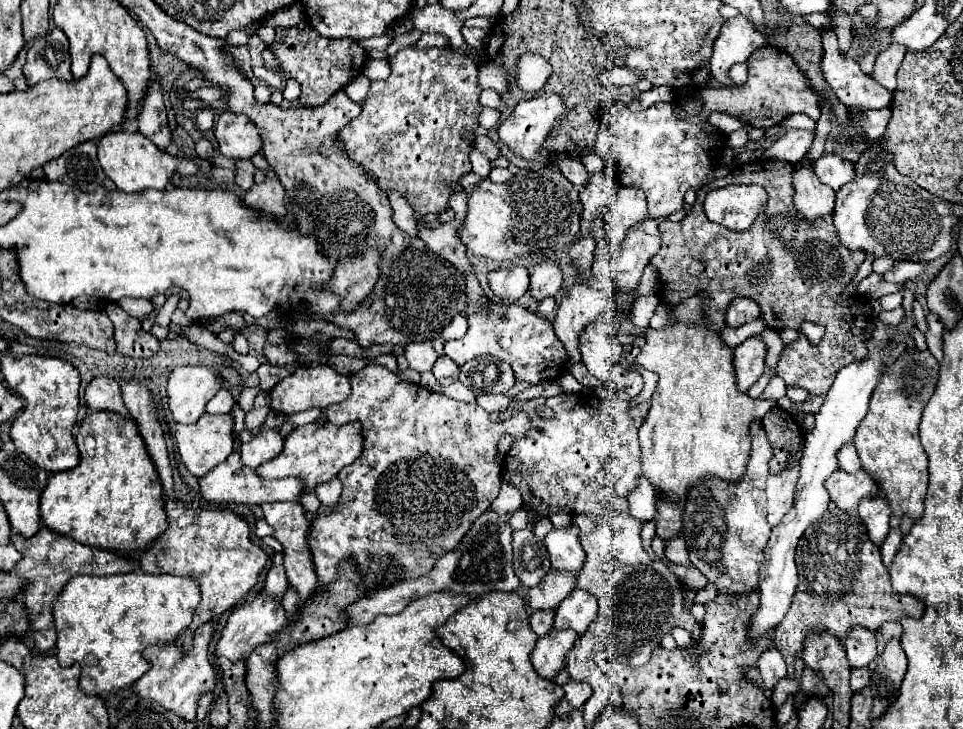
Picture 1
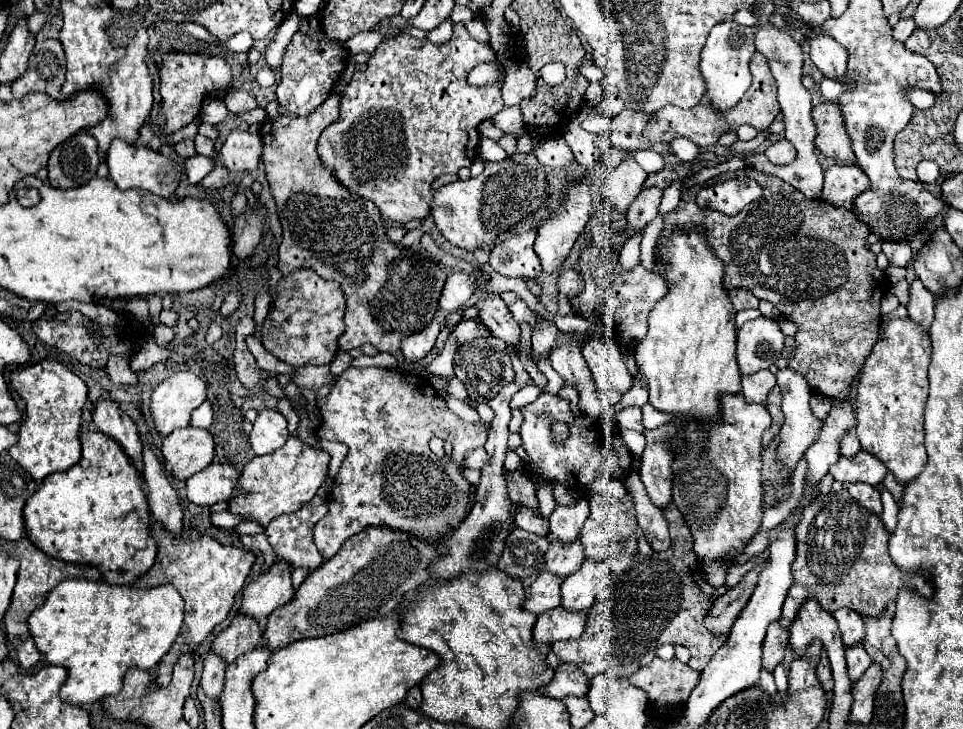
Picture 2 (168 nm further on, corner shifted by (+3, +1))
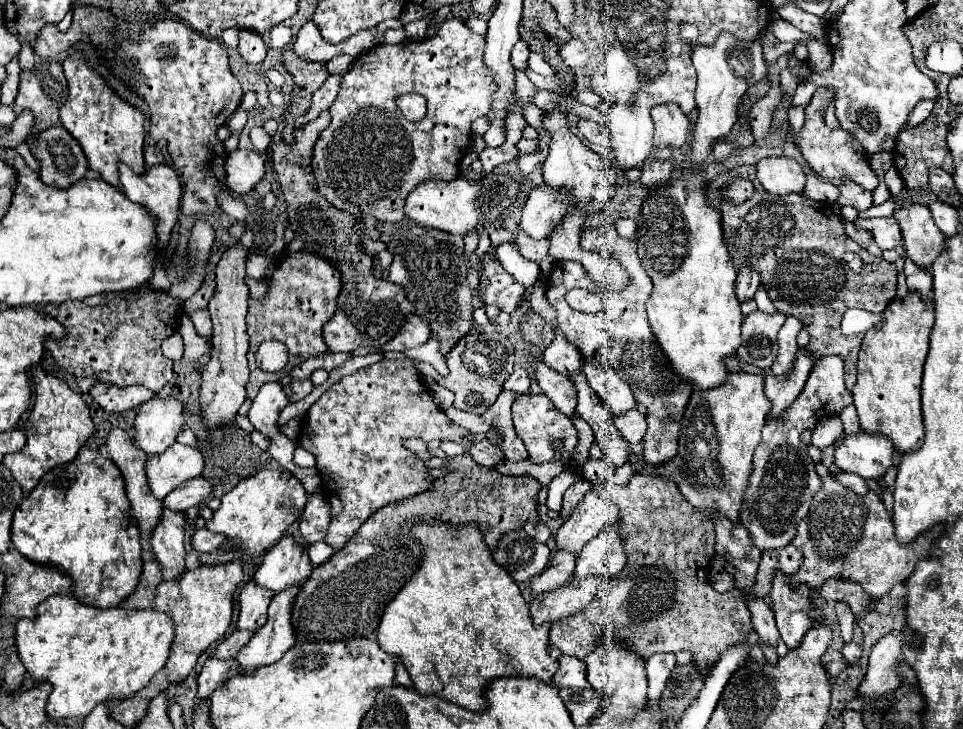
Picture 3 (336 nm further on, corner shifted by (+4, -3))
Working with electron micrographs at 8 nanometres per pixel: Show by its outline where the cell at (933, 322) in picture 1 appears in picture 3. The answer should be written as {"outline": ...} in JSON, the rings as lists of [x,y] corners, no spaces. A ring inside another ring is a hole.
{"outline":[[[906,257],[904,275],[906,275],[906,285],[908,285],[910,293],[918,293],[924,301],[928,301],[932,297],[932,273],[928,269],[922,269],[922,267],[914,265]]]}

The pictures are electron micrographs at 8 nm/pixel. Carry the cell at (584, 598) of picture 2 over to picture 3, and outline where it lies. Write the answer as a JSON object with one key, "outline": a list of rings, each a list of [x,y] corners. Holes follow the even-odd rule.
{"outline":[[[610,523],[598,537],[582,549],[582,555],[576,561],[576,571],[574,571],[574,581],[580,581],[590,575],[600,575],[600,577],[614,577],[622,567],[626,565],[626,555],[620,543],[618,527],[616,523]]]}

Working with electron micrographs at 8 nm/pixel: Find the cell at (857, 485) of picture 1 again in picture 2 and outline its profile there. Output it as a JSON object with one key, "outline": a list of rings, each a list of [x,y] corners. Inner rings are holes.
{"outline":[[[859,451],[855,457],[839,457],[839,461],[829,469],[829,473],[841,483],[863,481],[869,485],[879,485],[885,479],[887,467],[871,453]]]}

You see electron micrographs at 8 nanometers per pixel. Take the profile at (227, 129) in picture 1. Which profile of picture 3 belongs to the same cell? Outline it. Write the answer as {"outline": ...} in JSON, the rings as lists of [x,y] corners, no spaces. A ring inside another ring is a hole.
{"outline":[[[236,149],[226,157],[226,185],[232,193],[244,195],[264,177],[264,161],[252,149]]]}

